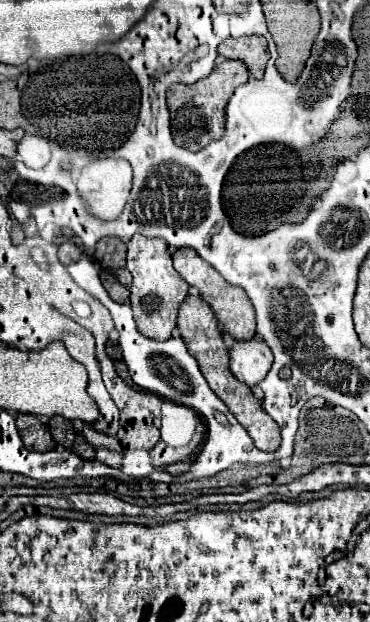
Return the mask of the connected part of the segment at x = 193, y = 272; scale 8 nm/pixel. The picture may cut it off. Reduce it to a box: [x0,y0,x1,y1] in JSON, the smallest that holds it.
[174,247,256,341]

